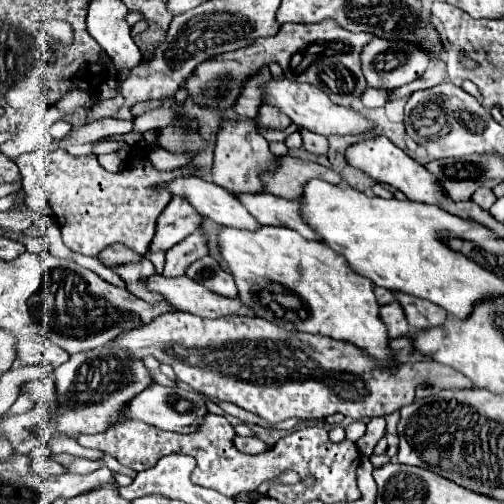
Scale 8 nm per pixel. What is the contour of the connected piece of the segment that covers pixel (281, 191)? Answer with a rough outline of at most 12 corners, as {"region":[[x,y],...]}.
{"region":[[279,158],[275,172],[263,174],[265,190],[299,200],[305,184],[343,178],[315,162]]}

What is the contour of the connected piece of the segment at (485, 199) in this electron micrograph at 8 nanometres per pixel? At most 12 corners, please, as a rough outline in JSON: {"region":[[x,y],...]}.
{"region":[[489,188],[473,194],[473,202],[489,210],[495,204],[495,194]]}

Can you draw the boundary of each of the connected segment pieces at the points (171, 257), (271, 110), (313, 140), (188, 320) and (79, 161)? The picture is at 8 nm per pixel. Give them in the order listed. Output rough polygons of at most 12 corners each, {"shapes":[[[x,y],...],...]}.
{"shapes":[[[197,228],[167,252],[163,276],[185,274],[209,254],[207,236]],[[271,104],[259,110],[259,124],[283,130],[291,118]],[[301,130],[303,148],[311,154],[325,154],[325,136]],[[169,312],[113,344],[271,424],[387,416],[439,362],[357,346],[257,316]],[[139,144],[123,172],[55,150],[39,162],[65,246],[145,254],[171,182]]]}

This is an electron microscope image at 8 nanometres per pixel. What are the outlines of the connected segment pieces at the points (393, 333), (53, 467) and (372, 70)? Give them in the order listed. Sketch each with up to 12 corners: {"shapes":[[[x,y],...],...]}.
{"shapes":[[[397,300],[381,306],[391,338],[409,334],[409,322]],[[41,456],[33,460],[35,474],[65,474],[53,458]],[[373,38],[361,52],[369,88],[417,80],[431,62],[407,42]]]}

